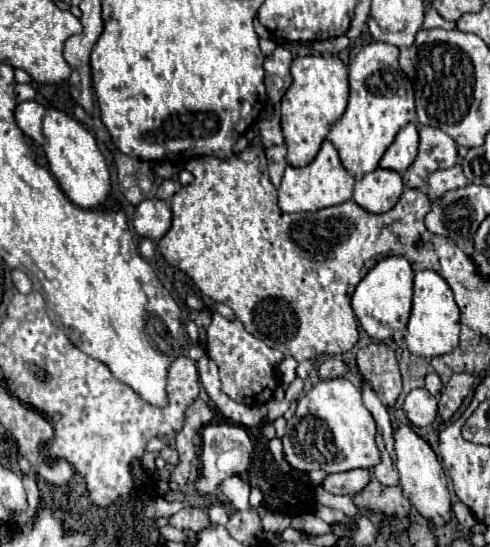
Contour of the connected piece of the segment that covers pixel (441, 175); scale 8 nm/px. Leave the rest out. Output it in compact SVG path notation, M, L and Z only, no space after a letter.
M455 165L451 169L439 169L439 171L435 171L429 177L429 191L427 191L427 195L429 195L431 201L435 201L435 199L443 197L443 193L447 193L451 189L459 189L463 185L467 185L467 179L463 175L461 165Z

